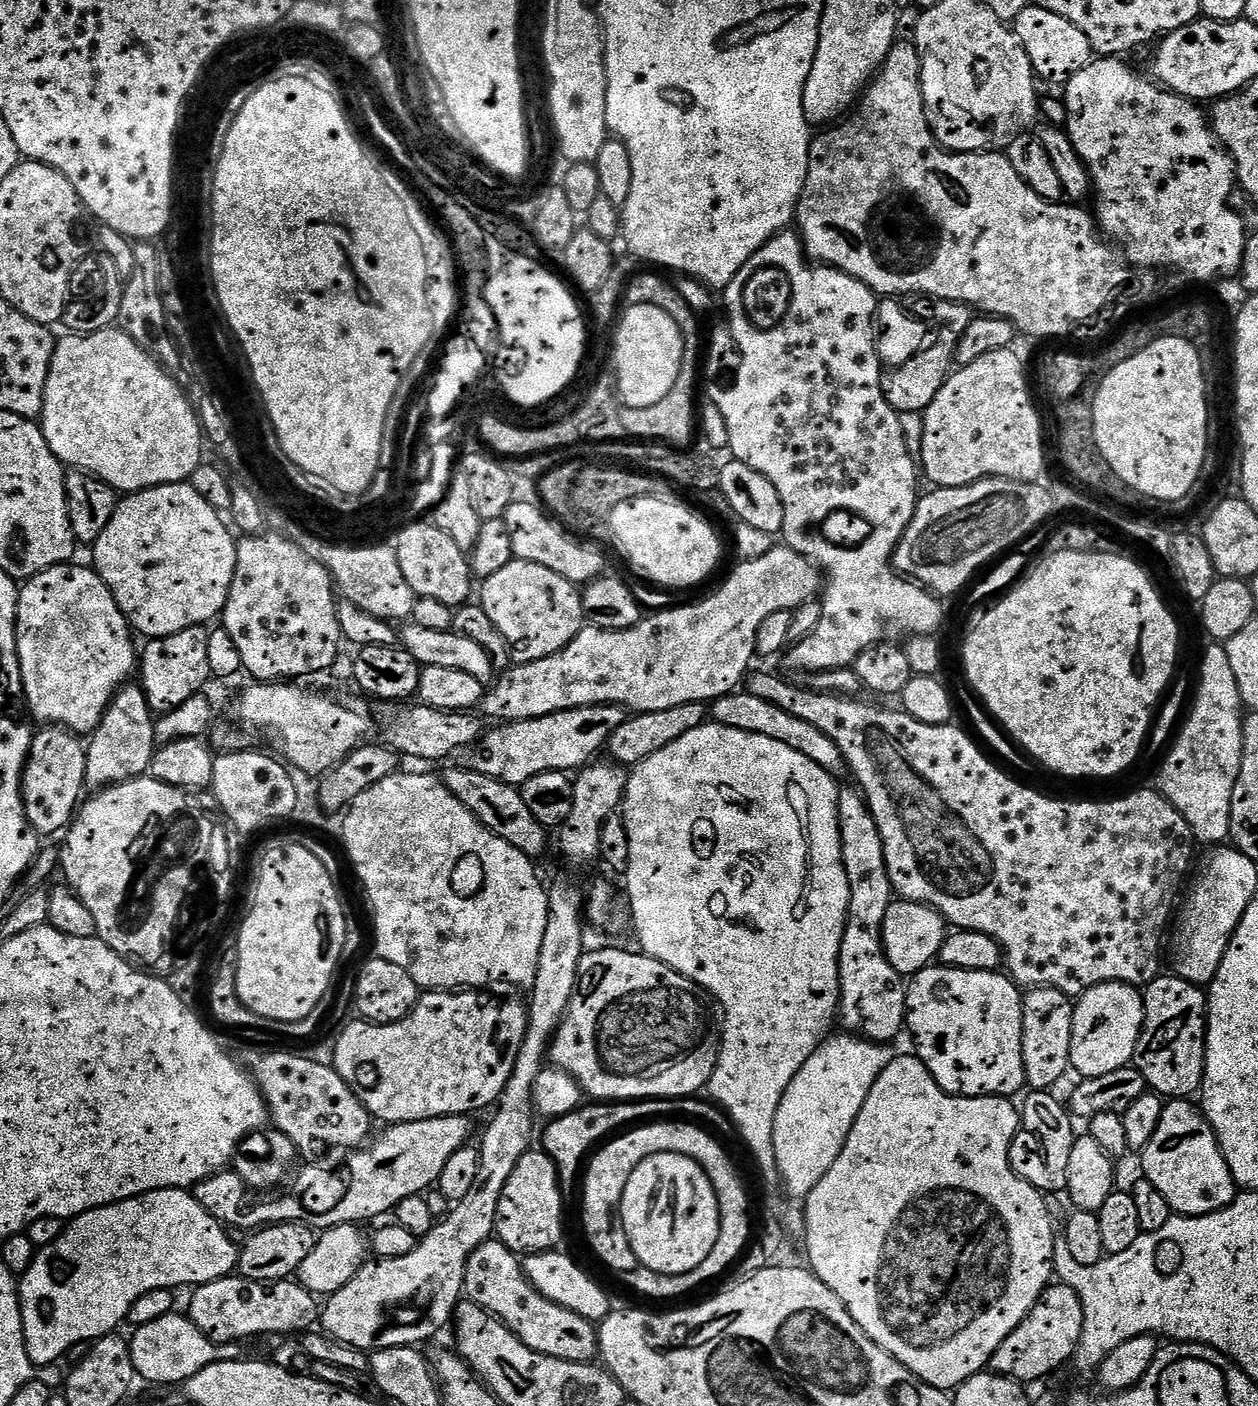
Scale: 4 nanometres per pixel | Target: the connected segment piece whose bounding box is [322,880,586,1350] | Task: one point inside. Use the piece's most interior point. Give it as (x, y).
(396, 1303)

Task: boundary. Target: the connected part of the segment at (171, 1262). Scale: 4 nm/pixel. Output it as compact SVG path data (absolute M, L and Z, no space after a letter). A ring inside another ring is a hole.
M159 1188L153 1192L147 1192L144 1196L135 1196L132 1200L123 1200L117 1204L107 1204L101 1208L95 1208L67 1221L64 1226L64 1233L53 1244L37 1251L30 1270L26 1270L18 1280L24 1341L26 1342L26 1350L30 1354L30 1362L34 1366L52 1364L55 1360L62 1359L75 1344L85 1343L84 1345L87 1345L89 1342L101 1340L103 1336L113 1335L119 1329L116 1327L127 1321L130 1306L134 1306L134 1302L138 1302L138 1298L142 1298L142 1294L146 1294L150 1290L158 1290L159 1288L179 1290L179 1288L186 1287L187 1284L199 1286L206 1282L214 1282L223 1276L233 1275L240 1263L240 1248L228 1237L228 1232L229 1229L225 1225L218 1223L210 1214L206 1214L206 1210L202 1210L202 1206L196 1201L195 1195L191 1191L182 1188Z

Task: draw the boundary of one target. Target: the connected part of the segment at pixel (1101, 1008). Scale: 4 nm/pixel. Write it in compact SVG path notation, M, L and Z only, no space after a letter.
M1115 980L1094 986L1078 997L1074 1004L1074 1030L1070 1042L1071 1067L1076 1068L1077 1077L1098 1078L1102 1074L1111 1074L1119 1068L1132 1064L1132 1055L1144 1025L1144 994L1135 984L1123 984Z

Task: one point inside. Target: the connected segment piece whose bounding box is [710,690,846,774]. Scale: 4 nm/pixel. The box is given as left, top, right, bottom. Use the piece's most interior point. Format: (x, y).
(741, 711)

